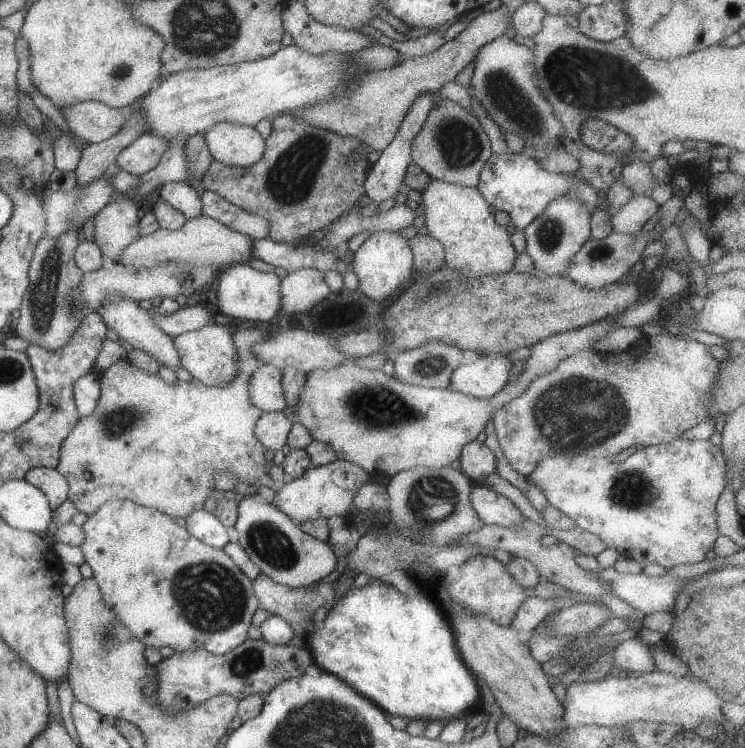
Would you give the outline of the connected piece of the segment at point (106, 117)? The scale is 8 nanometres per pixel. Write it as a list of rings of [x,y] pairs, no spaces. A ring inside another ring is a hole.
[[[83,101],[59,110],[67,128],[85,145],[113,136],[121,127],[121,111],[97,101]]]

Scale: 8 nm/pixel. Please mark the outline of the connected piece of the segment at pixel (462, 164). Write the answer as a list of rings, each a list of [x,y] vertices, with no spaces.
[[[439,99],[427,113],[410,144],[410,161],[431,179],[475,187],[485,161],[491,156],[489,138],[474,114],[449,99]]]

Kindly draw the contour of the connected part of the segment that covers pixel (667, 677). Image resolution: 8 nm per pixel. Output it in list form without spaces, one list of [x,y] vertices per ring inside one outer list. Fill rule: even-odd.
[[[654,669],[635,677],[612,674],[586,682],[570,679],[566,682],[566,693],[561,703],[562,721],[564,727],[573,729],[596,724],[619,726],[641,719],[659,724],[677,724],[693,731],[701,722],[719,724],[723,716],[720,710],[723,702],[705,682],[694,675],[673,676],[671,671]]]

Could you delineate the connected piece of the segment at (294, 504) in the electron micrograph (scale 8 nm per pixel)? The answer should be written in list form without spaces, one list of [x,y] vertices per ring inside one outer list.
[[[336,458],[318,467],[310,466],[299,478],[293,479],[288,484],[277,482],[274,487],[275,498],[271,504],[295,520],[295,523],[316,518],[328,519],[329,516],[340,516],[349,520],[352,515],[349,508],[353,504],[354,494],[357,494],[361,486],[369,482],[371,477],[366,470],[350,460]]]

